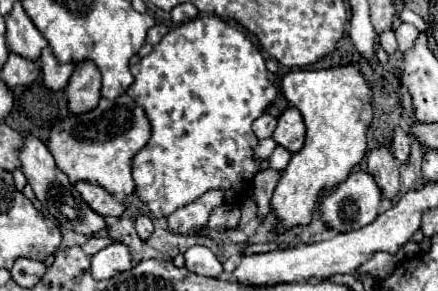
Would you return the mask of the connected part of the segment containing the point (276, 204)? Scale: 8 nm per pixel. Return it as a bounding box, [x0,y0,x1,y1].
[270,65,372,235]

